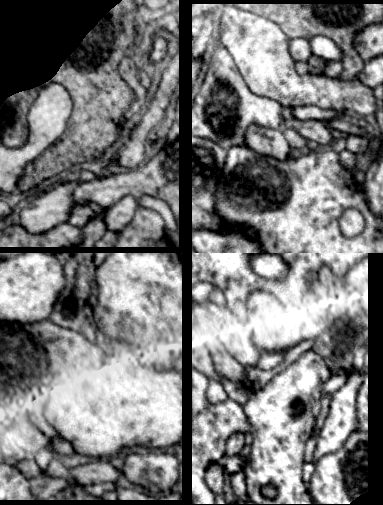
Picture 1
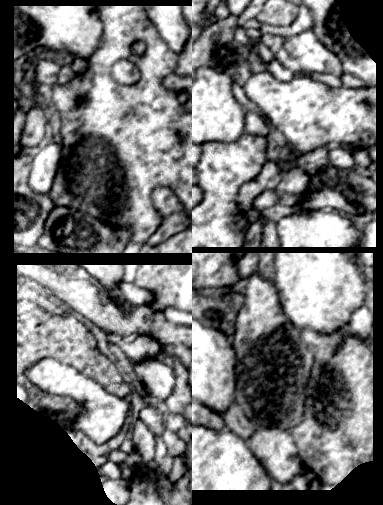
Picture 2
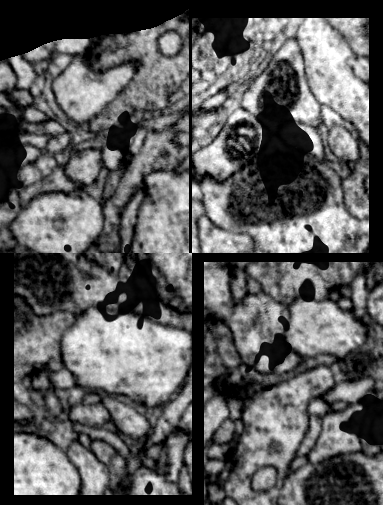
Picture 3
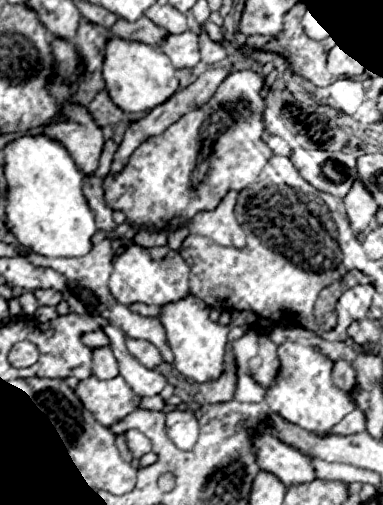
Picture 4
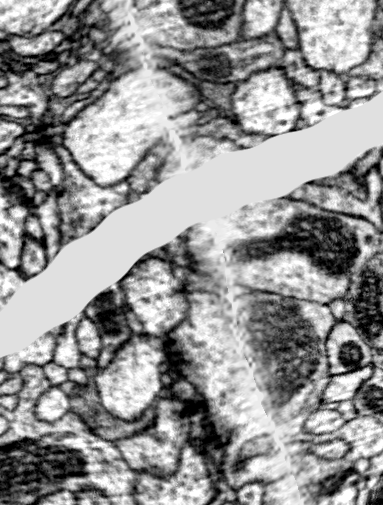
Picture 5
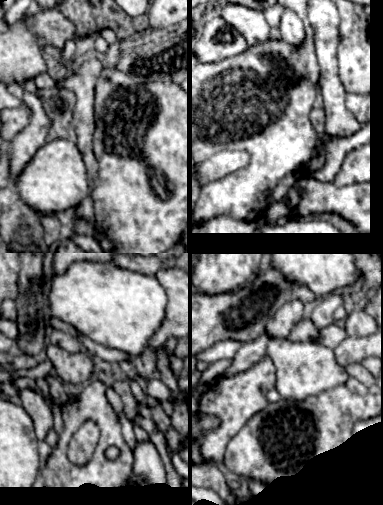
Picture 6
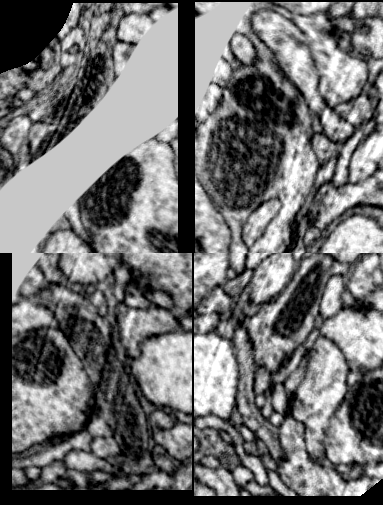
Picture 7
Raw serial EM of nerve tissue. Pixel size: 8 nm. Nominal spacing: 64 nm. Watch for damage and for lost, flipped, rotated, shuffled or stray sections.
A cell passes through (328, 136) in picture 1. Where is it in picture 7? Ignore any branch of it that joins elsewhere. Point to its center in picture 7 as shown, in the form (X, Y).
(244, 49)

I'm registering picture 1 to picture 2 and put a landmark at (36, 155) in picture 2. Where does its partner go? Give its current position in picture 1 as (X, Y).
(276, 128)

